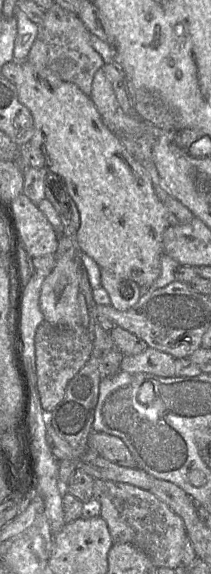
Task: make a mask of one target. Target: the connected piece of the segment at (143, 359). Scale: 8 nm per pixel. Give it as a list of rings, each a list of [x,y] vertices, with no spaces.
[[[148,347],[137,355],[123,356],[120,370],[131,373],[149,373],[160,377],[175,377],[175,358]]]

